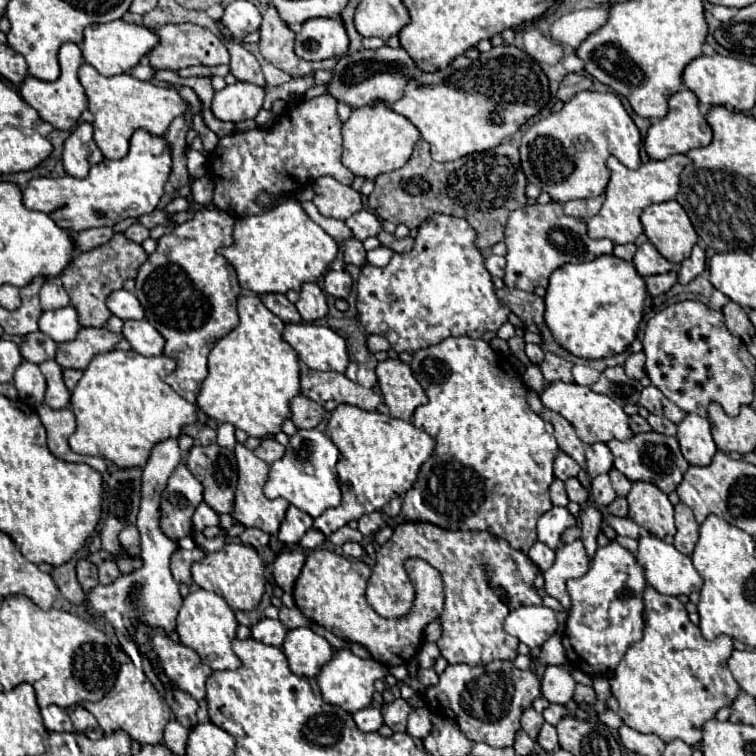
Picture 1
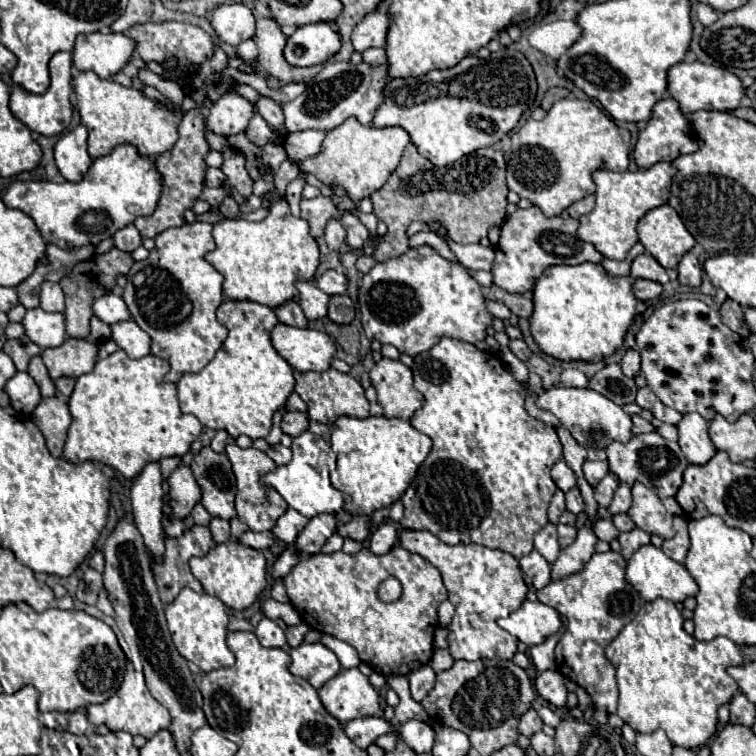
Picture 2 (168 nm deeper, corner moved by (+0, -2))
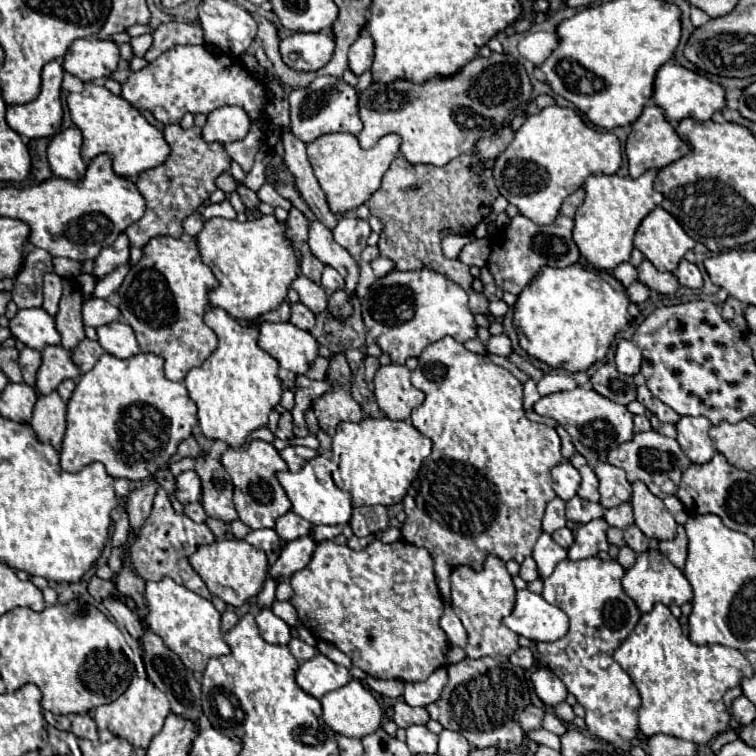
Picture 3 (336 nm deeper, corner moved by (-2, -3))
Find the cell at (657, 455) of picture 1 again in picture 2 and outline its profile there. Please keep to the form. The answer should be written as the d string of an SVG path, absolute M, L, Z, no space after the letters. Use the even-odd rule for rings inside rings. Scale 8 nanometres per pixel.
M657 432L649 434L637 434L629 442L613 442L607 446L607 462L609 470L621 478L625 484L633 484L639 480L643 486L651 488L659 498L669 498L675 496L681 482L683 482L683 470L687 468L687 458L683 456L681 448L677 442L669 442L661 438Z

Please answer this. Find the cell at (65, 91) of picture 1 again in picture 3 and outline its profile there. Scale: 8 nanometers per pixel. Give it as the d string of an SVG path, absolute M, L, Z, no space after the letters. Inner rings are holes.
M55 59L43 67L41 93L35 101L25 105L7 107L7 123L19 135L29 139L51 137L61 129L63 105L61 105L61 81L63 81L63 61Z

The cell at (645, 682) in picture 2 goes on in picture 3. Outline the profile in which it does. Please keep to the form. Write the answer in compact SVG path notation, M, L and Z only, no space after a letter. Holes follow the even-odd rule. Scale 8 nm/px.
M657 603L651 613L641 615L613 657L641 695L639 731L647 737L665 733L697 745L707 745L727 729L729 711L723 695L753 673L745 655L733 647L691 643L691 639L683 635L677 617L663 603Z

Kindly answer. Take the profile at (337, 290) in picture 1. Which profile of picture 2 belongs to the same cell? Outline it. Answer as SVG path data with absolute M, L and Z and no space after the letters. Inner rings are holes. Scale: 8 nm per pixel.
M327 270L319 280L317 280L317 286L329 294L329 296L335 296L335 294L345 294L347 292L347 276L341 272L341 270Z

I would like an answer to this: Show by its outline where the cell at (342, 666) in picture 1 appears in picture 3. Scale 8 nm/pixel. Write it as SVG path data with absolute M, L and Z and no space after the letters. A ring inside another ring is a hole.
M351 679L345 687L329 691L321 699L323 721L339 735L365 737L381 727L383 711L371 689L359 679Z

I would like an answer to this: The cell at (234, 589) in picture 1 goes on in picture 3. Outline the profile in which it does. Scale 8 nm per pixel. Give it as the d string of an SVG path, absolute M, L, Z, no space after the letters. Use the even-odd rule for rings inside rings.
M221 539L211 545L203 545L189 557L189 563L195 569L195 573L205 581L211 595L219 597L231 607L241 607L243 603L257 597L263 587L263 581L267 579L269 569L265 553L239 539Z

